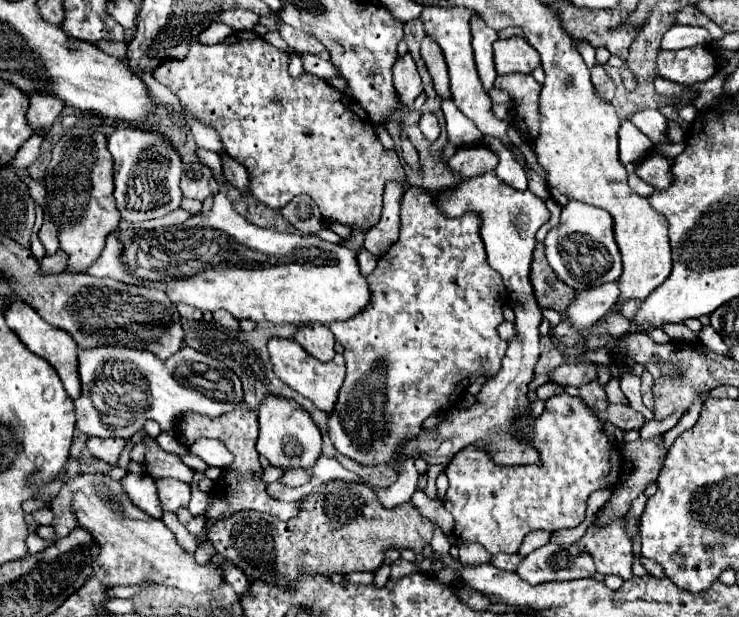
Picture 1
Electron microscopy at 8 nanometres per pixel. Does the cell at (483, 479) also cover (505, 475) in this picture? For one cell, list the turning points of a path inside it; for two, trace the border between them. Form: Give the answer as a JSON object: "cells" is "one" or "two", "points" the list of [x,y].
{"cells":"one","points":[[494,480]]}

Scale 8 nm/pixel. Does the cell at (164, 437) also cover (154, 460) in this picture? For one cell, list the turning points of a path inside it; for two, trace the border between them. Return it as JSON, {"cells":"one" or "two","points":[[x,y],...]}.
{"cells":"two","points":[[157,440],[159,446],[161,446],[163,450],[166,450],[167,452],[172,452],[173,454],[176,454],[177,456],[181,457]]}

